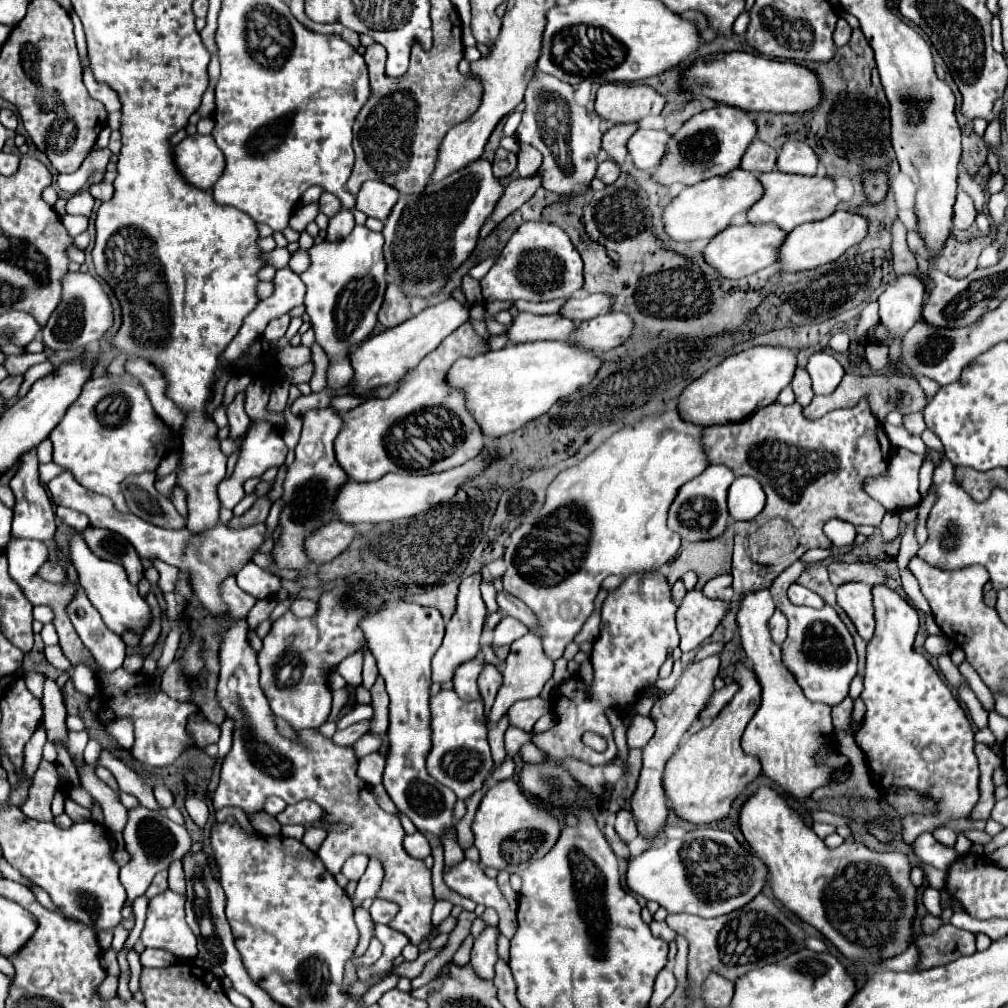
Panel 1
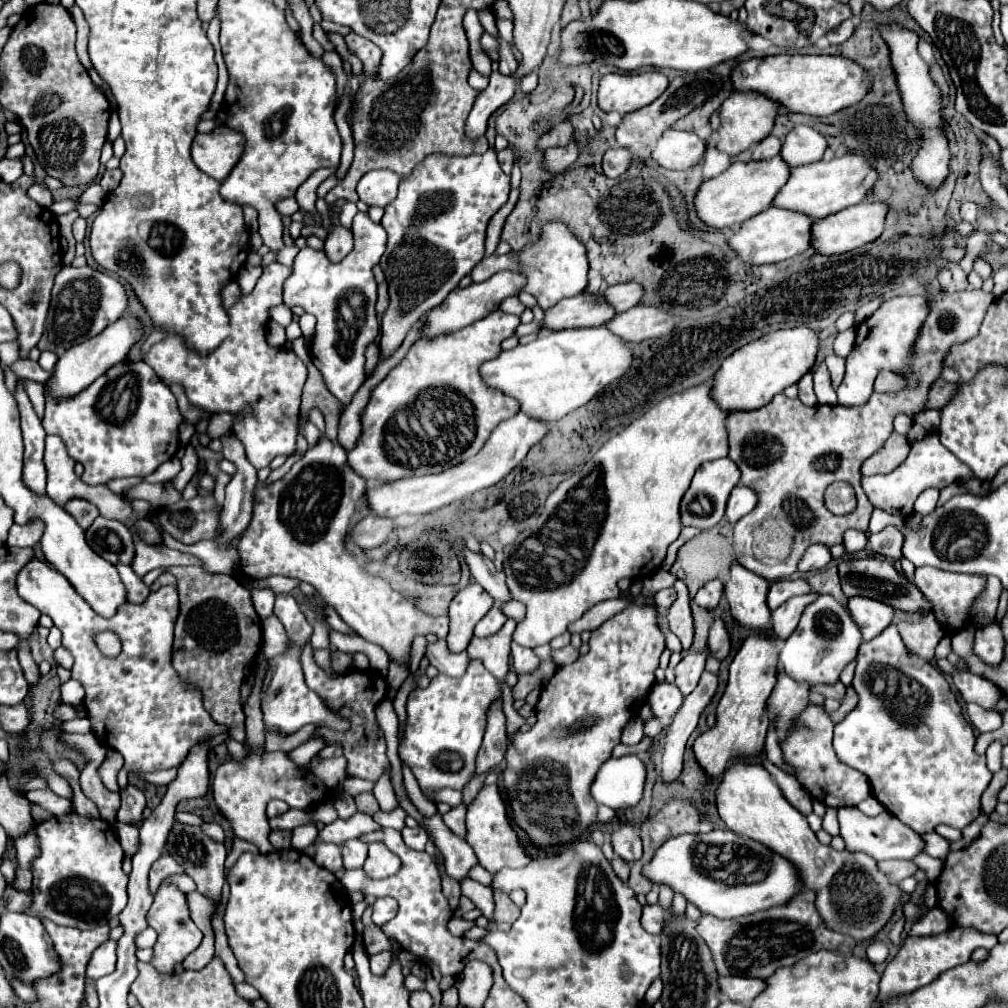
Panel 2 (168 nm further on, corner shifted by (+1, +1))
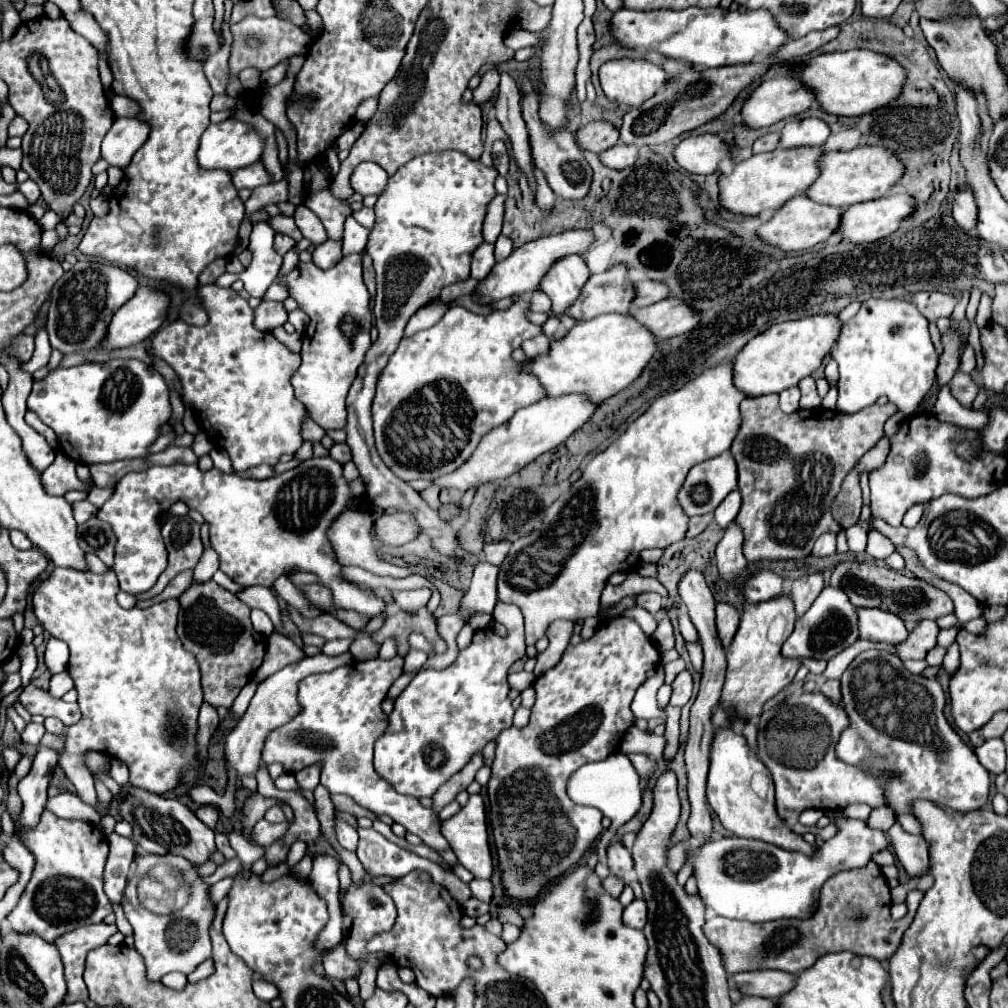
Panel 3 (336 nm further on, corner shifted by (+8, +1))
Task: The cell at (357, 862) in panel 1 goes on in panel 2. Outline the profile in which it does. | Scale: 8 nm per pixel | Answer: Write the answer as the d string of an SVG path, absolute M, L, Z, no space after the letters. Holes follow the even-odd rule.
M348 839L342 845L342 855L344 855L344 867L346 869L358 869L364 865L366 855L368 855L368 847L364 841L360 839Z

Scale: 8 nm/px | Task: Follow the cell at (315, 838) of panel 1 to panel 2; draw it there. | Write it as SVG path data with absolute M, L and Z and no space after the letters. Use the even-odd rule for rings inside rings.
M316 843L316 857L314 861L318 863L318 867L336 873L344 867L342 863L342 849L338 845L332 843Z

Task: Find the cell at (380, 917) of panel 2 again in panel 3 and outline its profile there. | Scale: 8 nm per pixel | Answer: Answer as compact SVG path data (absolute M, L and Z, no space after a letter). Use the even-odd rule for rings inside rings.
M365 877L365 885L357 887L353 883L353 887L347 891L345 899L343 899L343 941L347 945L347 953L353 959L363 957L365 951L365 941L375 935L375 933L383 933L389 931L395 923L397 911L393 905L393 899L387 897L387 893L379 887L379 885L371 885L371 877Z

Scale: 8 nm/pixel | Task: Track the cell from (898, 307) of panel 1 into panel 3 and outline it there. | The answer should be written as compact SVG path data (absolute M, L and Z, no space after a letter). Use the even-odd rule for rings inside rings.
M865 301L859 313L841 327L837 349L831 355L839 365L837 411L843 413L861 411L885 395L909 417L935 381L937 351L929 337L927 319L909 301Z

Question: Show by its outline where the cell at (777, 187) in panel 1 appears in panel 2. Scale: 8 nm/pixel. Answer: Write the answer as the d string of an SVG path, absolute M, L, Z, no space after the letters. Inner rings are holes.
M848 153L842 157L834 157L830 161L818 161L818 163L794 167L788 183L776 195L774 205L790 211L802 211L812 219L822 219L850 205L860 203L872 191L876 181L878 181L878 173L874 171L874 167L870 167L868 159L864 155Z

